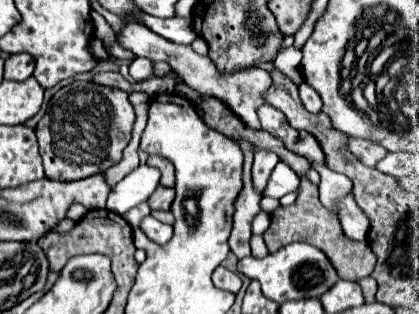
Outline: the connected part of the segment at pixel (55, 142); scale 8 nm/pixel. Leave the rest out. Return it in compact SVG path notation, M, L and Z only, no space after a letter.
M75 80L57 90L47 114L39 120L35 132L43 158L45 176L51 180L81 180L101 174L121 160L123 148L131 138L135 112L127 92L95 82Z

